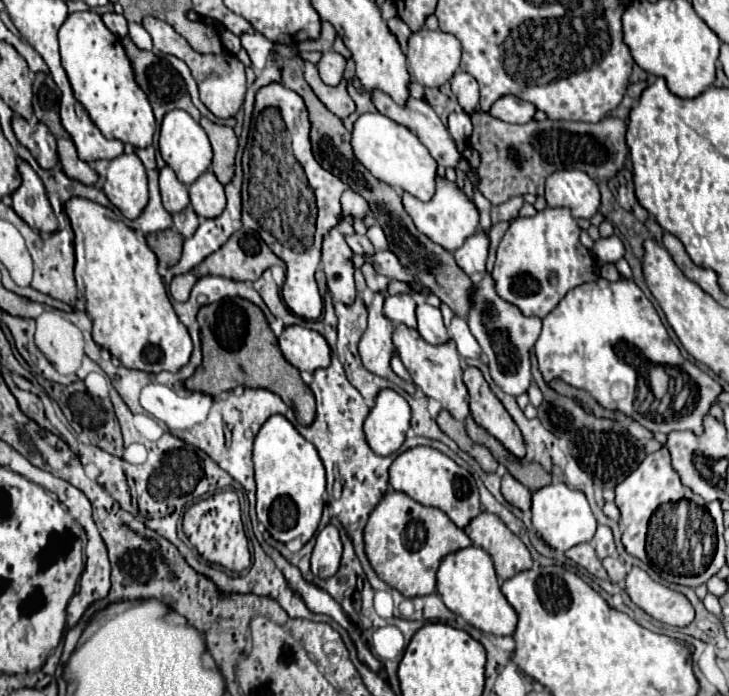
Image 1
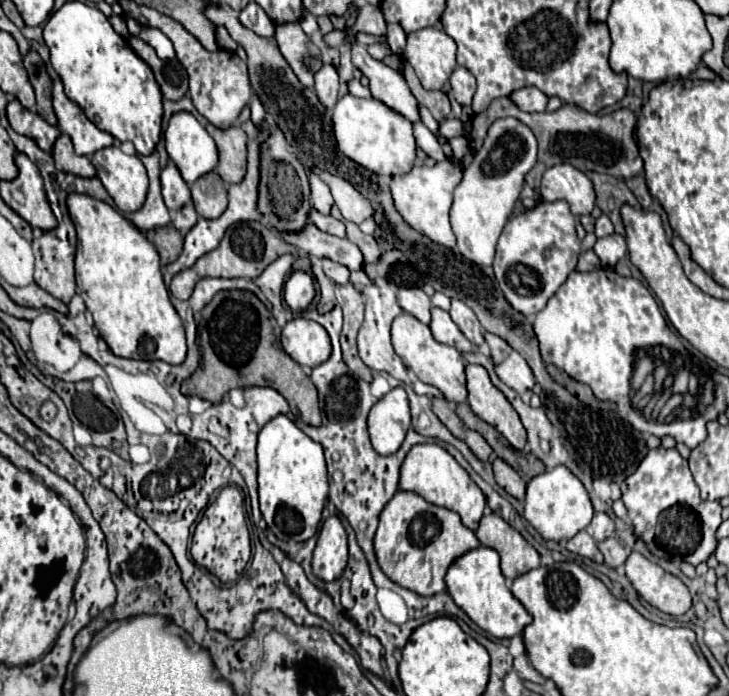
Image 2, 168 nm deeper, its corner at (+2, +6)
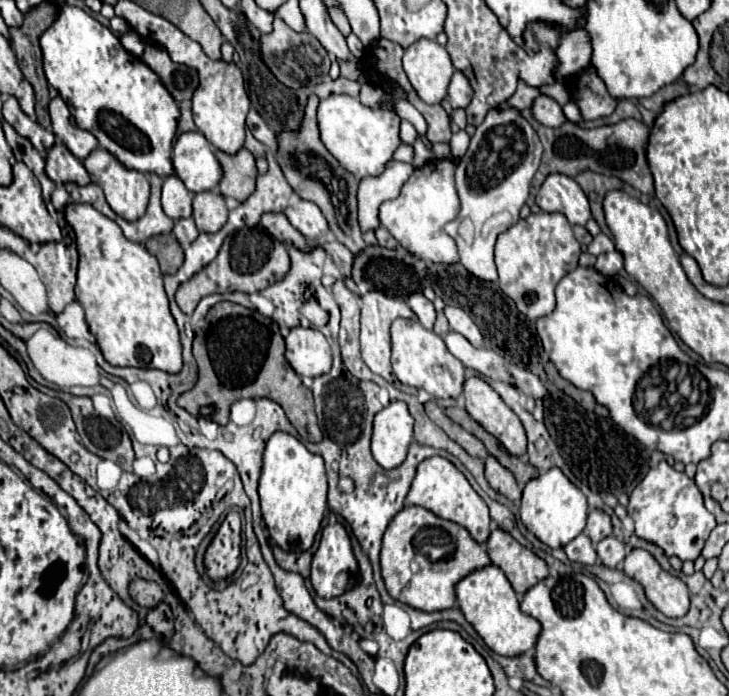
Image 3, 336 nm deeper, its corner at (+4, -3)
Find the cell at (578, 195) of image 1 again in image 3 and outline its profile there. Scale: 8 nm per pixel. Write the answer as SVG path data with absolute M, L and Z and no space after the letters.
M549 174L541 184L535 200L543 212L561 212L571 224L585 226L591 218L585 192L573 178L565 174Z

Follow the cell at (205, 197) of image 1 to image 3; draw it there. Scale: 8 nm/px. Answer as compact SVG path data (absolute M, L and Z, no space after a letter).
M213 190L195 194L193 218L199 232L217 232L227 222L225 198Z

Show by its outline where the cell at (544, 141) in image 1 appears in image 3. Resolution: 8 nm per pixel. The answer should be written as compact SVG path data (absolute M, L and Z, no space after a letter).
M521 110L521 116L535 128L535 132L541 138L543 144L543 158L541 166L533 178L533 186L539 188L543 180L553 174L565 174L569 178L579 176L585 170L605 174L605 176L615 176L621 182L633 186L641 194L653 194L653 176L647 168L645 160L645 144L649 138L649 128L635 120L635 118L625 118L613 126L599 126L599 128L581 128L579 124L565 120L559 128L547 128L541 126L533 120L529 110Z

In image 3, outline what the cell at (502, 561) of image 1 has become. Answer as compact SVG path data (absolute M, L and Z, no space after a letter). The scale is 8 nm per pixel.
M495 528L491 534L489 534L489 540L487 540L487 554L491 558L491 562L495 566L499 566L507 580L513 584L513 590L523 596L531 586L535 586L539 580L543 580L547 576L547 564L545 560L541 560L537 554L533 554L529 548L521 546L509 532L503 532L499 528Z

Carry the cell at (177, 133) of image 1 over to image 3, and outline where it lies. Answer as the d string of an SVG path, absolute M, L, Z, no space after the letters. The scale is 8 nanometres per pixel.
M183 132L173 144L173 168L189 192L203 192L217 186L221 166L209 140L201 132Z

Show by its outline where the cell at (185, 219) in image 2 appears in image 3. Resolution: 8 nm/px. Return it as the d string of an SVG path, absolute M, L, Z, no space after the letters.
M185 218L185 220L177 220L177 222L175 222L173 234L175 234L175 238L179 240L179 244L185 248L185 246L189 246L189 244L197 238L199 230L195 228L193 218Z

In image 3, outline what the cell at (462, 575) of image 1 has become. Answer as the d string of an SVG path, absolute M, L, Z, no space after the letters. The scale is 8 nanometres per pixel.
M489 564L485 568L473 570L461 582L457 582L455 596L465 620L475 628L475 632L495 654L517 656L535 646L535 640L541 632L541 624L535 618L521 612L517 594L501 568Z

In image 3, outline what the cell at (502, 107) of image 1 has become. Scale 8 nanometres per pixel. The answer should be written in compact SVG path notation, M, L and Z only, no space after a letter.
M539 94L535 100L533 100L533 106L531 106L531 112L535 116L535 120L543 126L549 126L549 128L557 128L561 126L561 122L565 120L563 112L561 112L561 106L545 96L545 94Z

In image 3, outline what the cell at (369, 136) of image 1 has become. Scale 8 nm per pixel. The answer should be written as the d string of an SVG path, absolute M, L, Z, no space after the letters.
M331 94L329 98L321 100L317 120L325 148L358 181L367 176L379 176L393 160L393 152L401 144L399 136L401 118L391 110L367 108L359 102L359 98L351 98L345 94Z

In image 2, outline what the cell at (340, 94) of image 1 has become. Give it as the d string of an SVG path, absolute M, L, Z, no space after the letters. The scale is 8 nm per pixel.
M299 21L277 25L275 27L275 39L279 43L279 49L287 63L291 65L297 79L305 85L313 85L315 71L323 65L321 61L321 49L303 33Z

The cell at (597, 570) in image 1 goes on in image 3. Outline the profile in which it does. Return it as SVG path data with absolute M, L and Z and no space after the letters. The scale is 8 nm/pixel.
M579 534L575 540L571 540L565 548L565 554L569 560L579 562L579 564L595 564L597 562L597 552L593 542L589 540L589 536Z

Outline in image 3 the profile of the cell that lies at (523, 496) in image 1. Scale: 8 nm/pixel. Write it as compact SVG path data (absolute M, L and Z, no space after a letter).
M489 456L485 460L485 476L487 476L487 482L491 484L493 490L497 490L499 494L507 496L511 502L519 504L519 500L521 500L521 488L517 486L513 474L507 468L503 468L493 456Z

